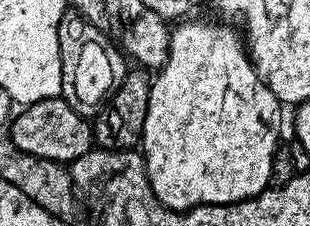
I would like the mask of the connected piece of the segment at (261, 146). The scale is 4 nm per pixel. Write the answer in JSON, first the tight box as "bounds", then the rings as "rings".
{"bounds":[142,20,282,210],"rings":[[[185,20],[171,30],[168,61],[164,68],[153,76],[152,90],[150,91],[150,103],[146,111],[146,127],[142,152],[144,165],[148,168],[148,182],[154,191],[154,195],[168,209],[186,210],[199,205],[229,205],[235,201],[245,201],[248,197],[257,197],[269,188],[272,181],[272,157],[276,154],[277,145],[281,144],[280,137],[280,109],[282,102],[270,91],[270,87],[260,80],[256,74],[256,68],[252,65],[248,56],[245,42],[241,34],[231,29],[228,25],[215,25],[212,21]]]}

